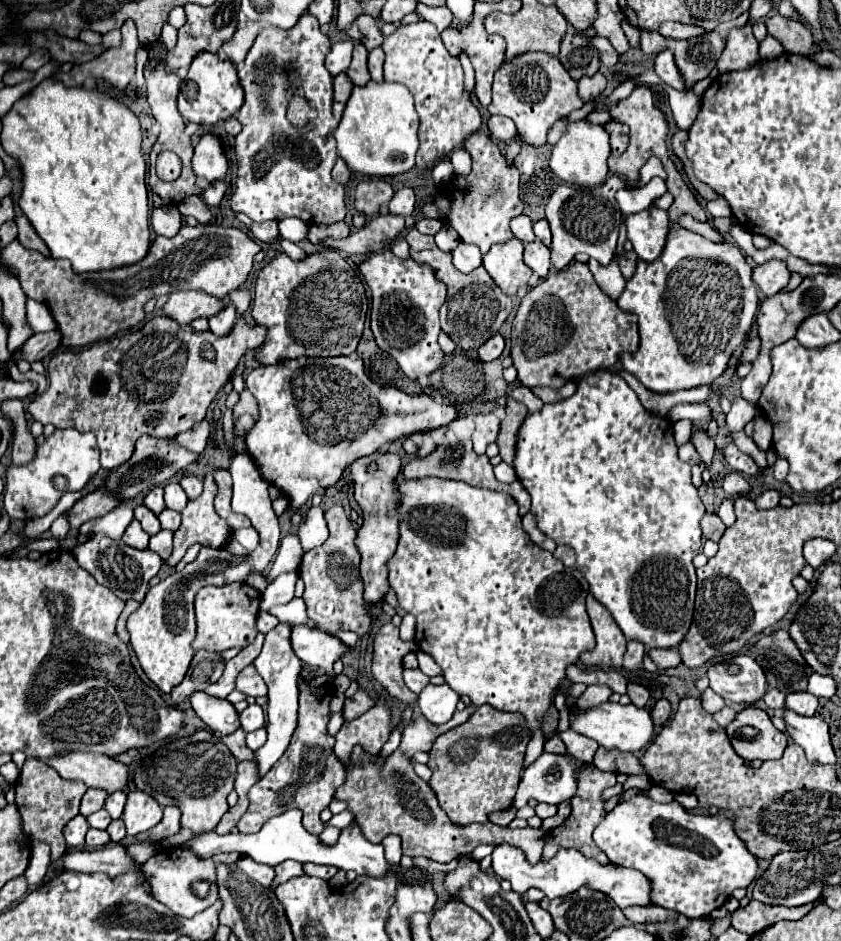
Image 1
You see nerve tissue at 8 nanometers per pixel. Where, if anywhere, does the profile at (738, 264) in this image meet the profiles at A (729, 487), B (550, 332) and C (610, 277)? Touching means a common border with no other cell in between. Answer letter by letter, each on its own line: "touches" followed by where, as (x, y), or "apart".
A: apart
B: touches (637, 327)
C: touches (622, 291)

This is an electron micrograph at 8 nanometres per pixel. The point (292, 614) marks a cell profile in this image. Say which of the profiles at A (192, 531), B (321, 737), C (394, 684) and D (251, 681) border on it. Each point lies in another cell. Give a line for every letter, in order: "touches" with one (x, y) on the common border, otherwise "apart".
A: apart
B: apart
C: apart
D: apart

